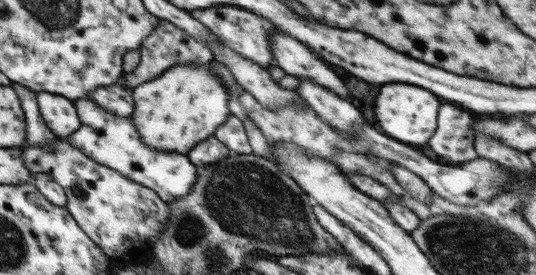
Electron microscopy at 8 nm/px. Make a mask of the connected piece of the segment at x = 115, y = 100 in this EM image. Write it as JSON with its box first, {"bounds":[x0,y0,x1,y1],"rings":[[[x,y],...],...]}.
{"bounds":[90,84,136,117],"rings":[[[118,84],[100,87],[92,92],[90,97],[96,103],[114,113],[124,117],[132,117],[136,110],[133,90]]]}

